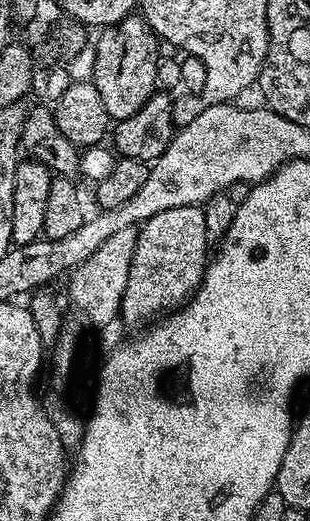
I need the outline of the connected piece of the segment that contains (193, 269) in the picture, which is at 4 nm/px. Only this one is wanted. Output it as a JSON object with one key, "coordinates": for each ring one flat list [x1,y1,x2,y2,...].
{"coordinates":[[202,206,165,209,165,213,149,217,137,231,137,245,133,261,129,265,129,281,125,285,125,293,119,306,118,318,121,323,123,319,125,326,142,329,182,307,199,288,199,282,203,279,208,262,209,244,206,239,205,213]]}

